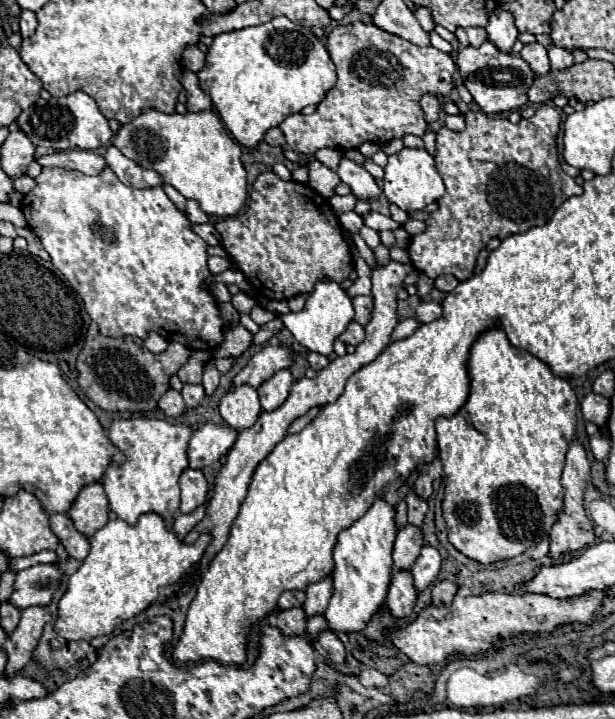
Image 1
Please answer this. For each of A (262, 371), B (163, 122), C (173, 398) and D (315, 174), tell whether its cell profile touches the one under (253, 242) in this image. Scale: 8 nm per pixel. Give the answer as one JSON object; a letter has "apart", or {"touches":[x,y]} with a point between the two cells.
{"A":"apart","B":{"touches":[239,212]},"C":"apart","D":{"touches":[316,191]}}

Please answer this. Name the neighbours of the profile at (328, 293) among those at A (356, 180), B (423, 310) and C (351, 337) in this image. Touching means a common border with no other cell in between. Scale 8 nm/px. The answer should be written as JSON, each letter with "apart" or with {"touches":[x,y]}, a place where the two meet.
{"A":"apart","B":"apart","C":{"touches":[345,328]}}

